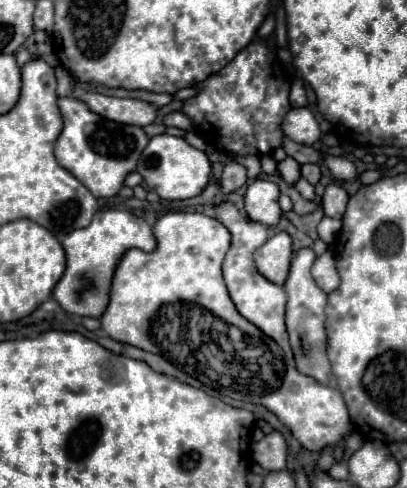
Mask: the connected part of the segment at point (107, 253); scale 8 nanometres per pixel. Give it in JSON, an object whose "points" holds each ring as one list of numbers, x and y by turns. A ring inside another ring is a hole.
{"points":[[108,209,98,211,88,227,68,233,62,239,62,247,66,251,66,271,54,287,54,299,66,313,100,317,108,305,110,279,122,253,132,247,152,251,156,247,156,239,152,227,142,217,130,211]]}

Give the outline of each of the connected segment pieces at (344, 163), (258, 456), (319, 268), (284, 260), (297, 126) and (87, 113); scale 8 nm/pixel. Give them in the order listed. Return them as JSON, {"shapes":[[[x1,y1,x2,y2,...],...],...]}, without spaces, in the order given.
{"shapes":[[[326,157,326,165,330,167,330,171,332,171,332,175,334,175,336,179,348,181,348,179,354,179,354,177,356,177,356,167,354,167,354,163,350,163,350,161,344,159,344,157]],[[272,431,252,445,252,459,260,463,264,471,286,469,286,453,288,451,280,451,280,431]],[[326,251,322,257,316,259,316,263,312,265,312,277,324,293,332,293,334,289,338,289,340,277,338,277,334,257,330,251]],[[280,231,272,235,256,253,254,253,254,263,258,271,272,283,282,285,284,279,288,277,290,263,292,263,292,239,288,233]],[[300,107,300,109,292,109,282,123,282,131,286,137,290,137,296,143,302,145,314,145,320,139,320,127,318,121,314,119,314,115,310,113,310,109]],[[72,97,58,99,58,107,64,117,64,129,54,145,56,161,86,185,94,197,114,197,124,187,124,179,136,169,136,163,148,145,148,135,142,127,110,123,90,111,84,101]]]}

